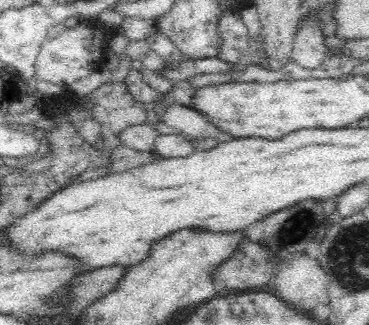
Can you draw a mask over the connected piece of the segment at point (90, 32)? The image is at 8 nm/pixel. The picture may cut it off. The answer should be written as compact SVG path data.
M87 19L75 28L66 28L57 37L46 39L36 56L35 72L38 80L45 80L64 88L88 77L95 70L110 64L108 44L117 32L118 27L107 27L103 22Z

